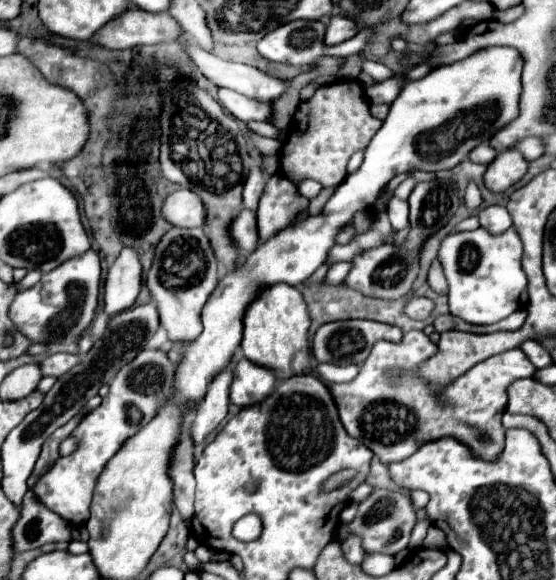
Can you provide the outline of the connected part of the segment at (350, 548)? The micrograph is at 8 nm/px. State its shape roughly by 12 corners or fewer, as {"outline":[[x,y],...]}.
{"outline":[[359,538],[343,542],[343,556],[351,564],[361,564],[365,554]]}

